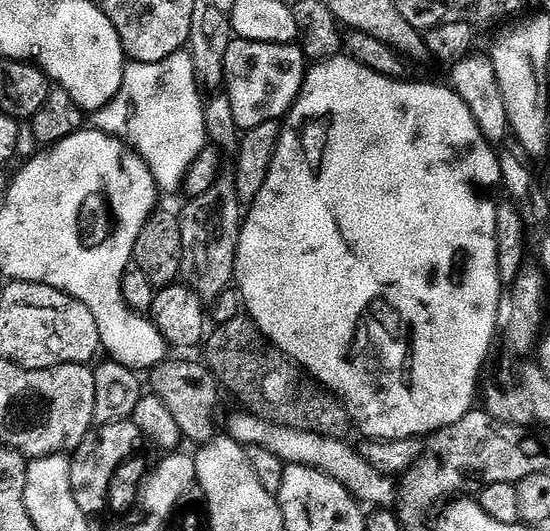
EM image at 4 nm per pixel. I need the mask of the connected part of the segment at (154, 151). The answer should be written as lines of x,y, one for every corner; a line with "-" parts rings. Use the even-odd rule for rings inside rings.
189,51
171,54
167,59
155,63
129,63
124,66
121,89
112,101
95,113
96,128
124,141
132,152
145,160
158,190
162,194
182,192
185,176
195,163
195,159
204,151
207,144
205,135
206,106
201,105
201,93
192,55

